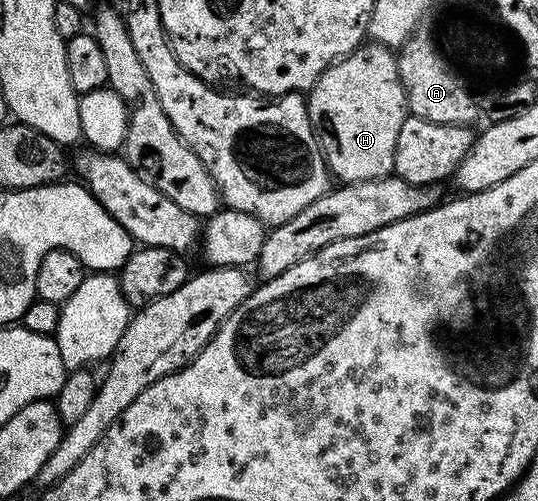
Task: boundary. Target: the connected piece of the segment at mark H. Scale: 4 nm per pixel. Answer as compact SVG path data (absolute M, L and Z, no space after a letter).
M364 44L358 50L351 54L346 54L339 61L331 65L324 74L321 75L315 85L311 87L306 95L307 111L309 112L309 120L313 124L316 134L319 136L319 145L323 148L323 155L327 161L327 169L340 183L345 182L364 182L365 180L377 180L378 178L386 178L394 171L395 153L397 152L397 136L401 133L401 124L408 118L409 111L407 109L407 97L403 91L401 84L401 76L399 75L399 64L397 54L390 46L381 46L378 44Z

